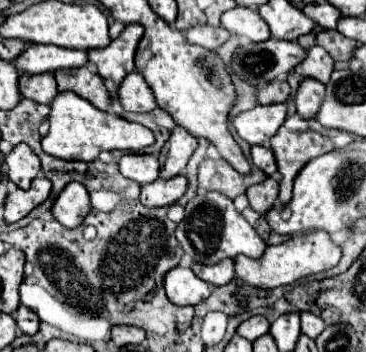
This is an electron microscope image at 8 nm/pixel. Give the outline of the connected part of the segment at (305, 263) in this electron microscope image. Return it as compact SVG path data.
M318 230L318 232L308 232L304 236L292 236L290 240L286 240L284 244L278 244L278 246L268 246L266 252L262 254L262 258L258 258L258 260L238 256L234 262L236 262L236 278L240 278L252 286L270 290L270 288L278 288L284 284L292 284L310 274L324 272L324 270L336 266L340 262L340 258L342 258L340 246L336 246L330 240L330 234Z

